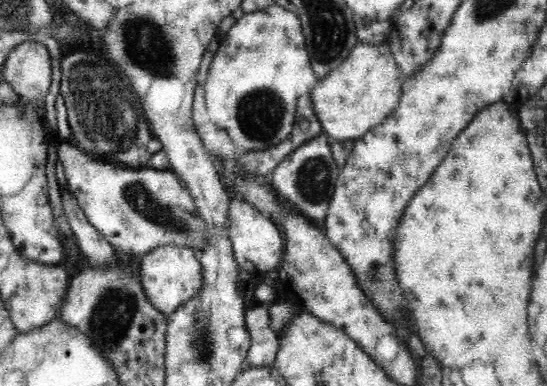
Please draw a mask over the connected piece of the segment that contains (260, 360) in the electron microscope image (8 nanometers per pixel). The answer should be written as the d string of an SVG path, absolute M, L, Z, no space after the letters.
M260 304L246 312L246 328L251 336L251 347L246 365L270 367L279 351L279 331L270 328L267 305Z

